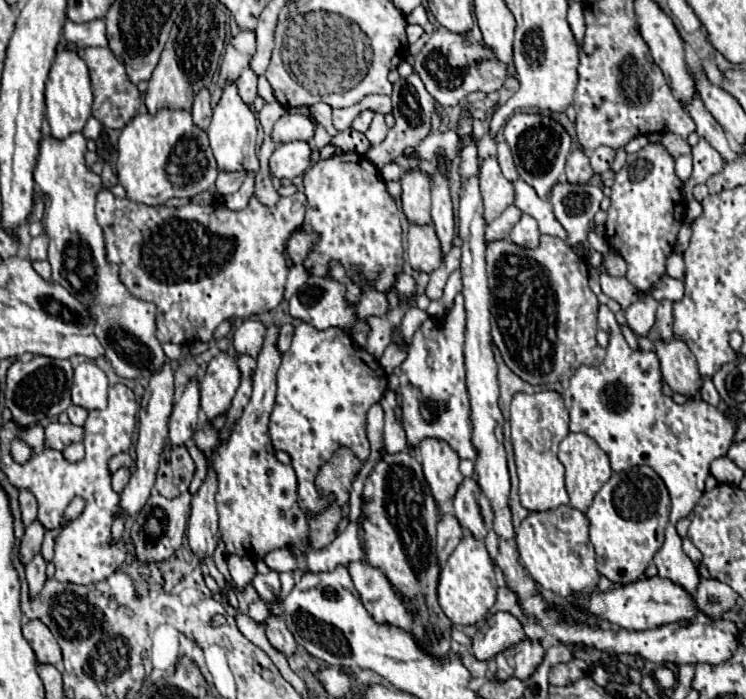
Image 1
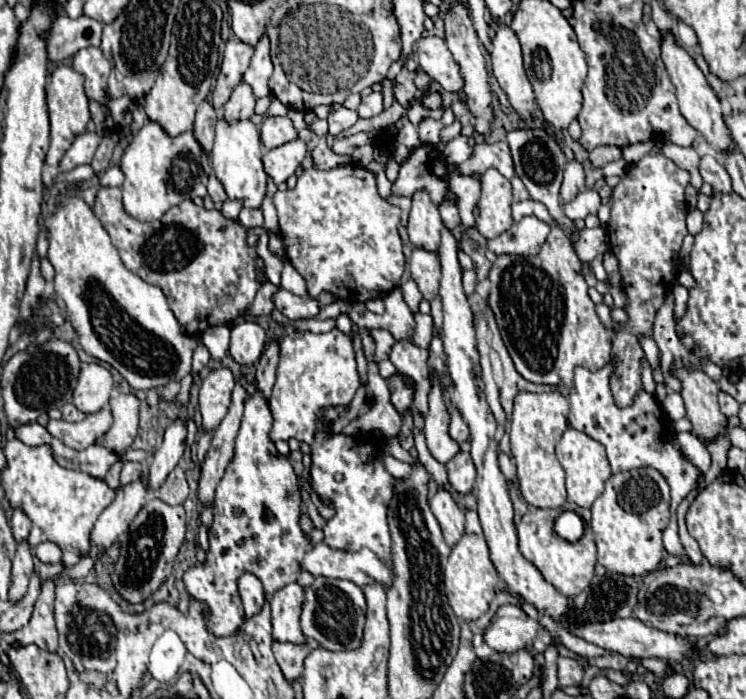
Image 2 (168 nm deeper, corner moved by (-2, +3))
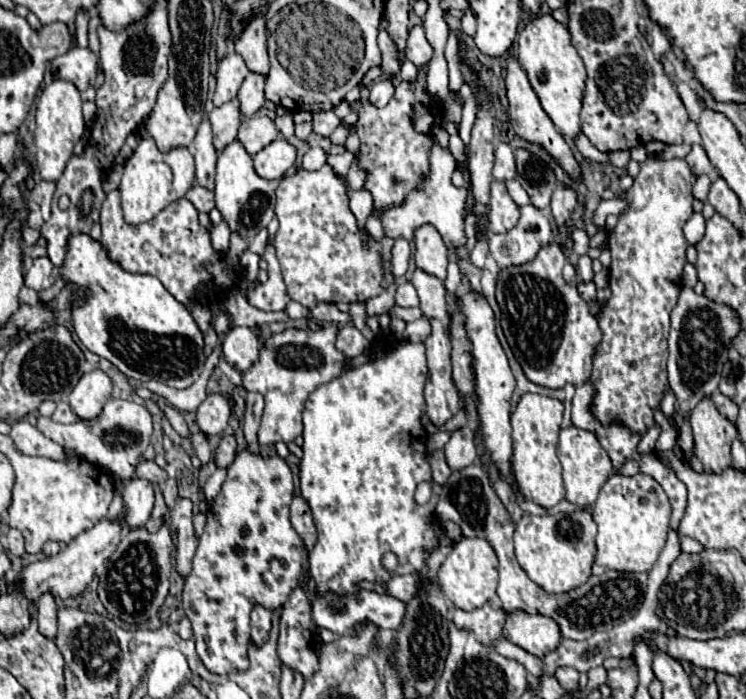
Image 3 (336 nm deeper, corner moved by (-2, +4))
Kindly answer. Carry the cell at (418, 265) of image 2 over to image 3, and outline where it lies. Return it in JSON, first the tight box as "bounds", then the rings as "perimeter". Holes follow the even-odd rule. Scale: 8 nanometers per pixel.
{"bounds":[412,269,448,321],"perimeter":[[[416,269],[414,275],[412,275],[412,285],[418,291],[420,309],[424,311],[424,315],[444,321],[448,317],[444,281],[426,273],[426,271],[422,271],[422,269]]]}

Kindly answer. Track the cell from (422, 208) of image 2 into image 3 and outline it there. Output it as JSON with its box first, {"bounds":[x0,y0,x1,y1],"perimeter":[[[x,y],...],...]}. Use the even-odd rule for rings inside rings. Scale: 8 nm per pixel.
{"bounds":[414,223,448,279],"perimeter":[[[424,223],[414,231],[414,257],[416,267],[438,279],[446,279],[448,247],[434,225]]]}

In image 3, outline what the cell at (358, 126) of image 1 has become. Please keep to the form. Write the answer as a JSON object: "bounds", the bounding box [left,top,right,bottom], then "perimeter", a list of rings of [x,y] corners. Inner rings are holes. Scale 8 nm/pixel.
{"bounds":[368,79,394,107],"perimeter":[[[380,79],[370,87],[368,101],[376,107],[386,107],[388,101],[392,99],[392,95],[394,95],[394,85],[390,83],[390,79]]]}

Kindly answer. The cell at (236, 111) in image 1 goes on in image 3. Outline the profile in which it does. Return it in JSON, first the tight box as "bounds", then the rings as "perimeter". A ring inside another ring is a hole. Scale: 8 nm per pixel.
{"bounds":[216,139,278,241],"perimeter":[[[234,139],[230,145],[226,145],[218,153],[218,165],[216,165],[216,207],[222,213],[222,217],[228,221],[232,231],[238,231],[244,239],[252,241],[254,235],[264,229],[270,219],[274,217],[274,199],[276,199],[276,187],[278,181],[262,179],[254,171],[252,155],[242,147],[238,139]]]}

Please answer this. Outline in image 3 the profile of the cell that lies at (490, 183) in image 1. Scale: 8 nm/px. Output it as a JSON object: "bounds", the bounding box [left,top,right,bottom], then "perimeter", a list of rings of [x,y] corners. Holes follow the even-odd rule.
{"bounds":[488,181,518,233],"perimeter":[[[492,181],[488,205],[488,229],[492,233],[506,233],[518,223],[518,205],[506,191],[504,181]]]}

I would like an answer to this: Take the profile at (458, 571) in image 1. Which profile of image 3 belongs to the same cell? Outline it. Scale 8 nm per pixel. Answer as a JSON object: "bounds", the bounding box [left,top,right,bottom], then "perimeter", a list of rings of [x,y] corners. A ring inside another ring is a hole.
{"bounds":[438,537,498,611],"perimeter":[[[462,537],[452,547],[452,551],[446,557],[446,561],[442,563],[442,567],[438,569],[438,583],[440,583],[446,599],[450,599],[456,609],[472,611],[476,607],[486,605],[490,601],[490,597],[496,593],[496,585],[498,585],[498,569],[496,567],[498,567],[496,553],[486,539]]]}

